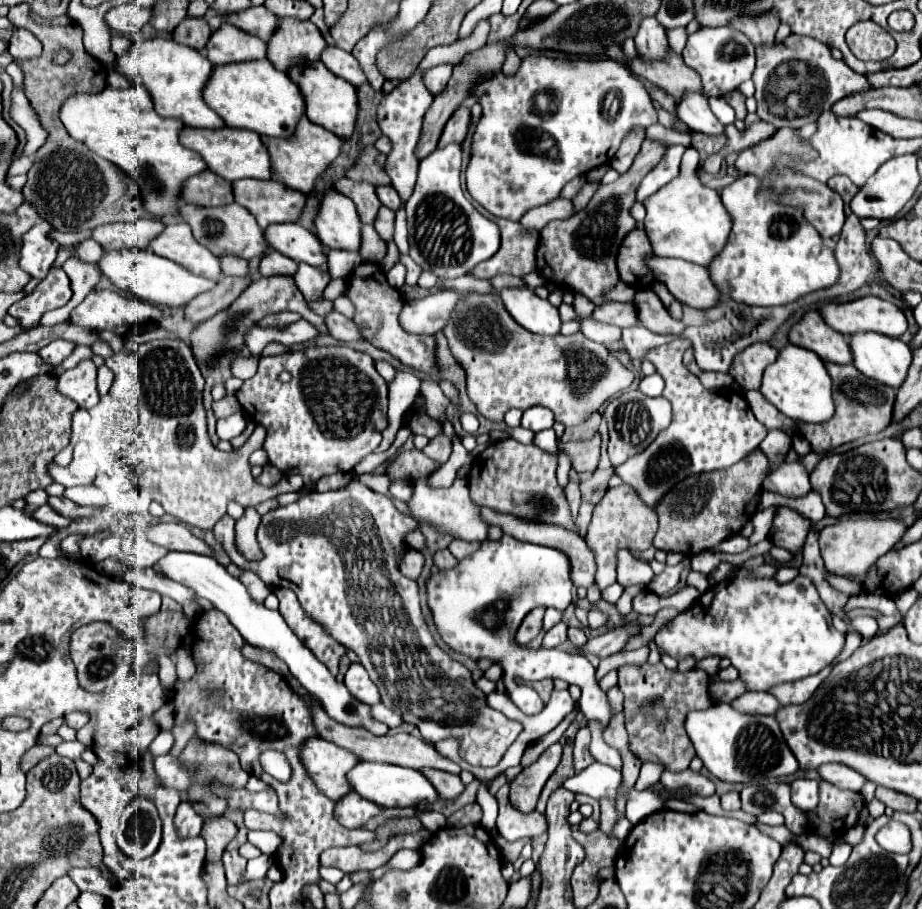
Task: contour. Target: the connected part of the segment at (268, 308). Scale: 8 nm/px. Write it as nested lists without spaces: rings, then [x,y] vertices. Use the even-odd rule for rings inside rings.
[[[260,277],[260,279],[254,279],[254,283],[250,283],[230,307],[222,309],[212,319],[200,323],[192,331],[190,345],[192,345],[192,351],[194,351],[194,357],[196,357],[198,365],[206,367],[206,369],[212,369],[212,363],[218,357],[224,357],[230,351],[240,351],[246,345],[248,331],[252,327],[256,327],[266,315],[276,315],[276,313],[282,313],[282,311],[294,311],[294,313],[298,313],[302,318],[316,325],[322,335],[329,333],[324,319],[311,311],[307,303],[304,303],[304,297],[300,295],[300,289],[296,287],[294,279],[288,279],[288,277]]]

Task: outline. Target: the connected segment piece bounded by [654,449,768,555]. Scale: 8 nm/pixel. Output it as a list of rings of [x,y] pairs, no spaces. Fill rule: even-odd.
[[[756,449],[756,451],[752,451],[752,455],[748,455],[748,459],[740,461],[728,469],[694,475],[694,477],[688,477],[684,483],[678,483],[660,501],[660,507],[656,507],[660,527],[654,537],[654,547],[664,549],[664,551],[676,551],[682,555],[696,555],[700,551],[708,551],[708,549],[716,547],[718,543],[722,543],[724,539],[728,539],[732,535],[736,535],[752,519],[752,515],[758,509],[762,481],[766,477],[766,471],[768,471],[768,457],[760,449]]]

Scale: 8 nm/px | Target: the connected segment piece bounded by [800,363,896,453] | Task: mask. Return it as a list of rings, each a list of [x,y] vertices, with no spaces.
[[[826,363],[826,369],[828,369],[832,383],[834,383],[832,393],[834,393],[834,403],[836,403],[836,415],[824,425],[800,423],[800,431],[810,441],[812,451],[828,453],[828,451],[832,451],[844,443],[850,443],[854,439],[860,439],[866,435],[876,435],[892,423],[896,391],[884,387],[882,383],[868,379],[854,365]]]

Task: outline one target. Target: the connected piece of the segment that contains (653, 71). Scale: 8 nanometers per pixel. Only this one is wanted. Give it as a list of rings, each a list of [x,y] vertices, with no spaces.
[[[672,51],[668,53],[668,59],[664,59],[662,63],[640,63],[640,59],[636,57],[632,61],[630,69],[634,69],[634,73],[638,77],[644,77],[646,81],[650,81],[656,87],[664,89],[666,93],[670,93],[676,101],[680,101],[682,95],[686,95],[690,91],[708,97],[702,89],[700,75],[694,69],[690,69],[688,65],[684,65],[682,57]]]

